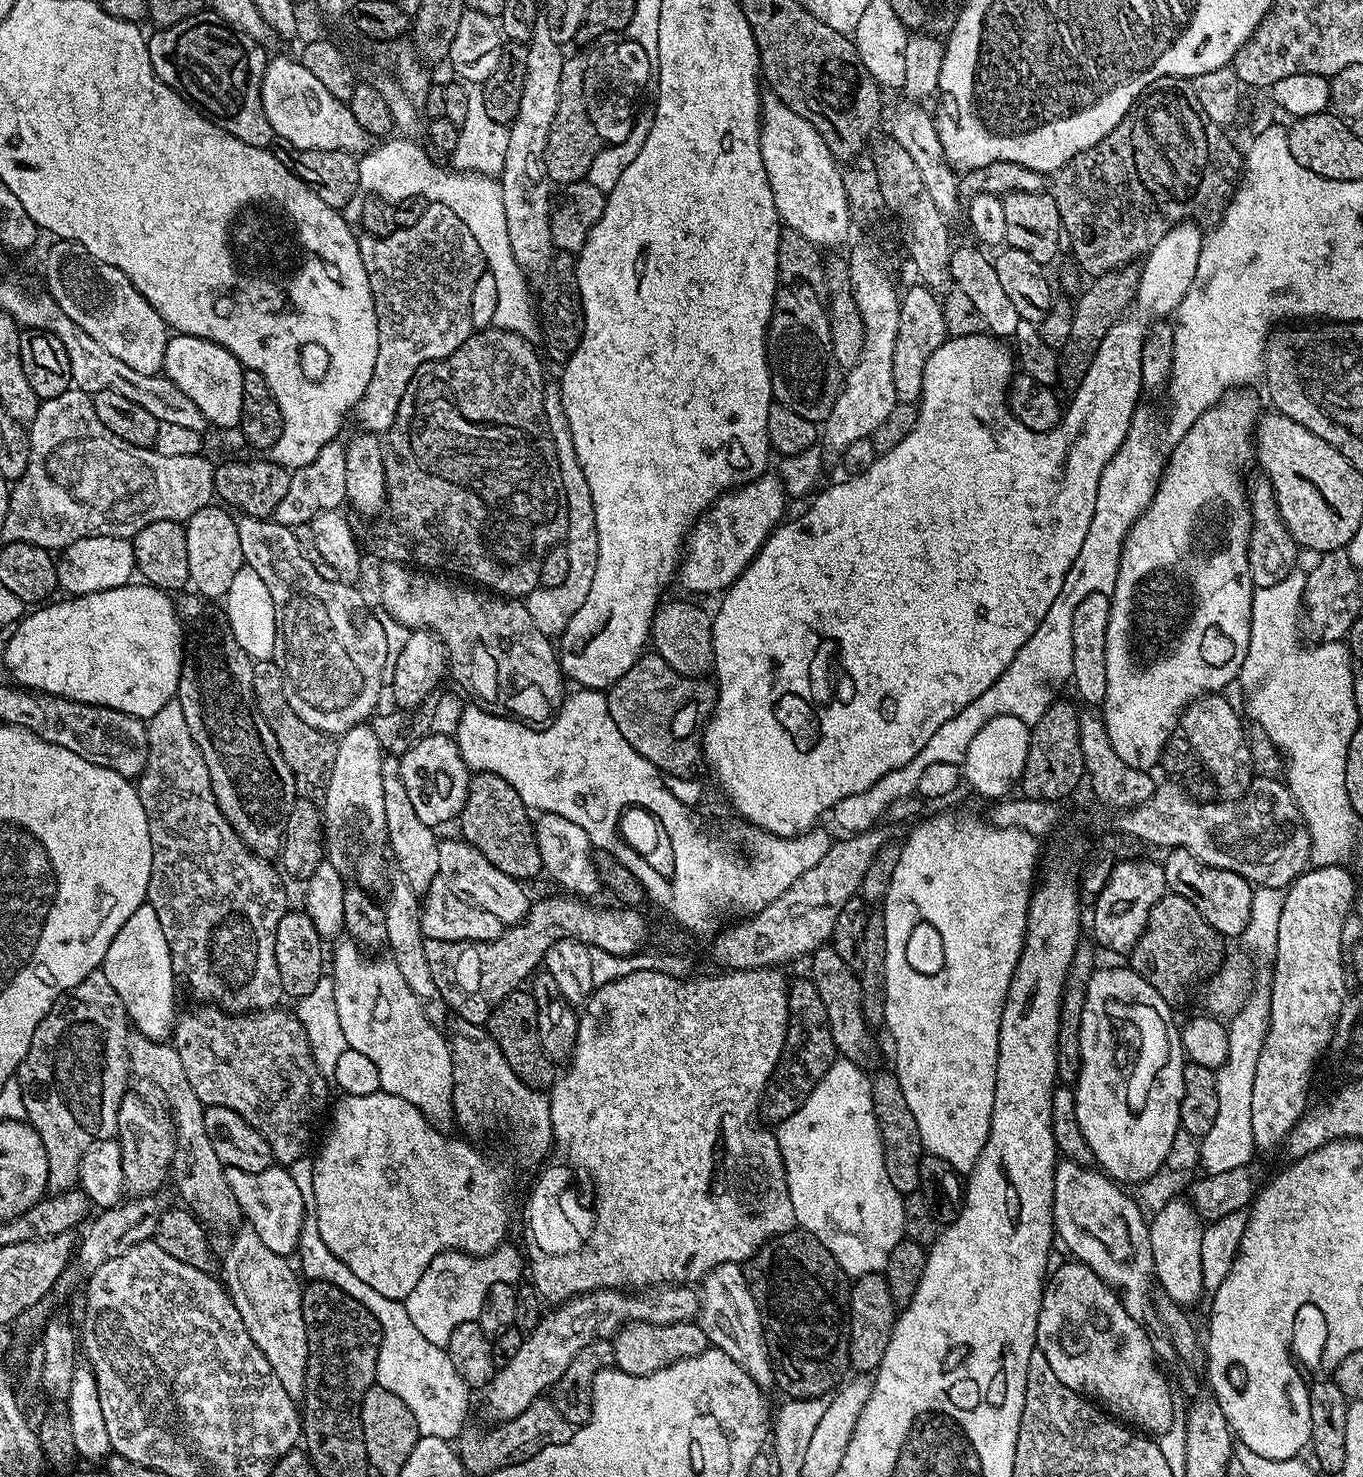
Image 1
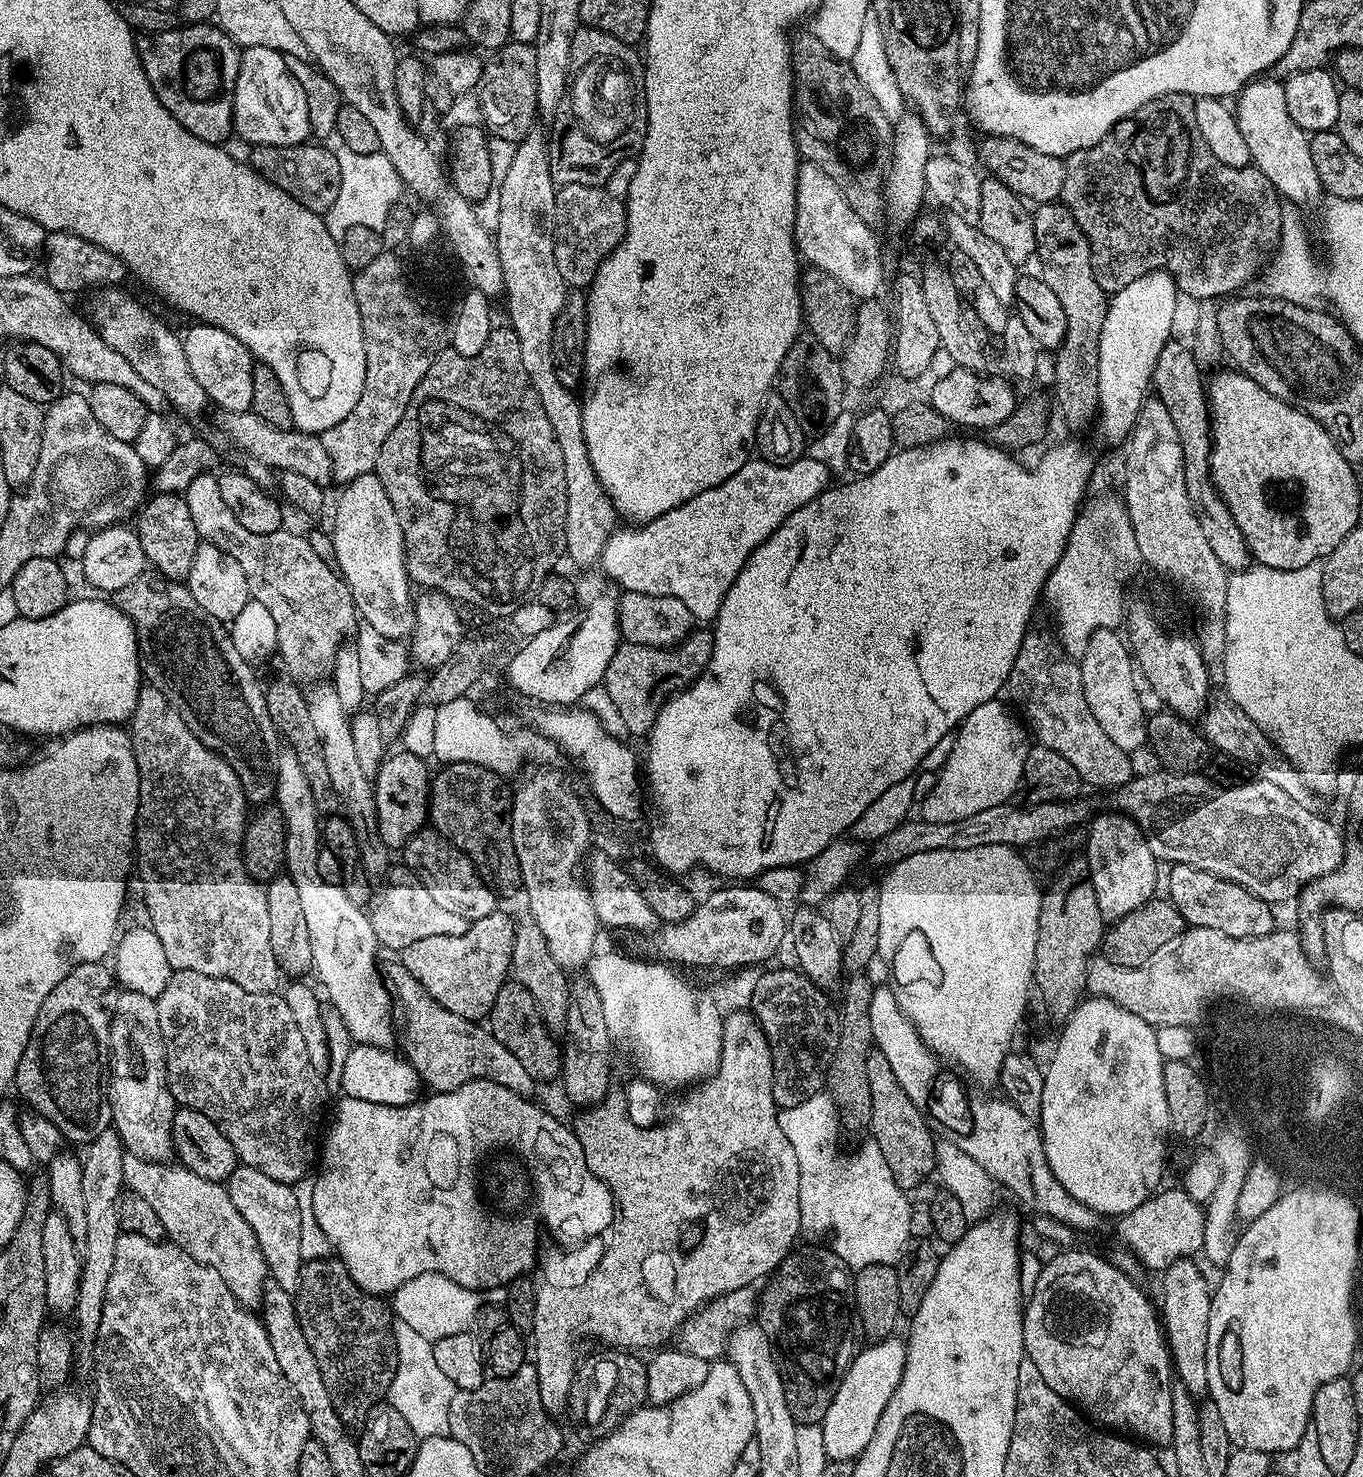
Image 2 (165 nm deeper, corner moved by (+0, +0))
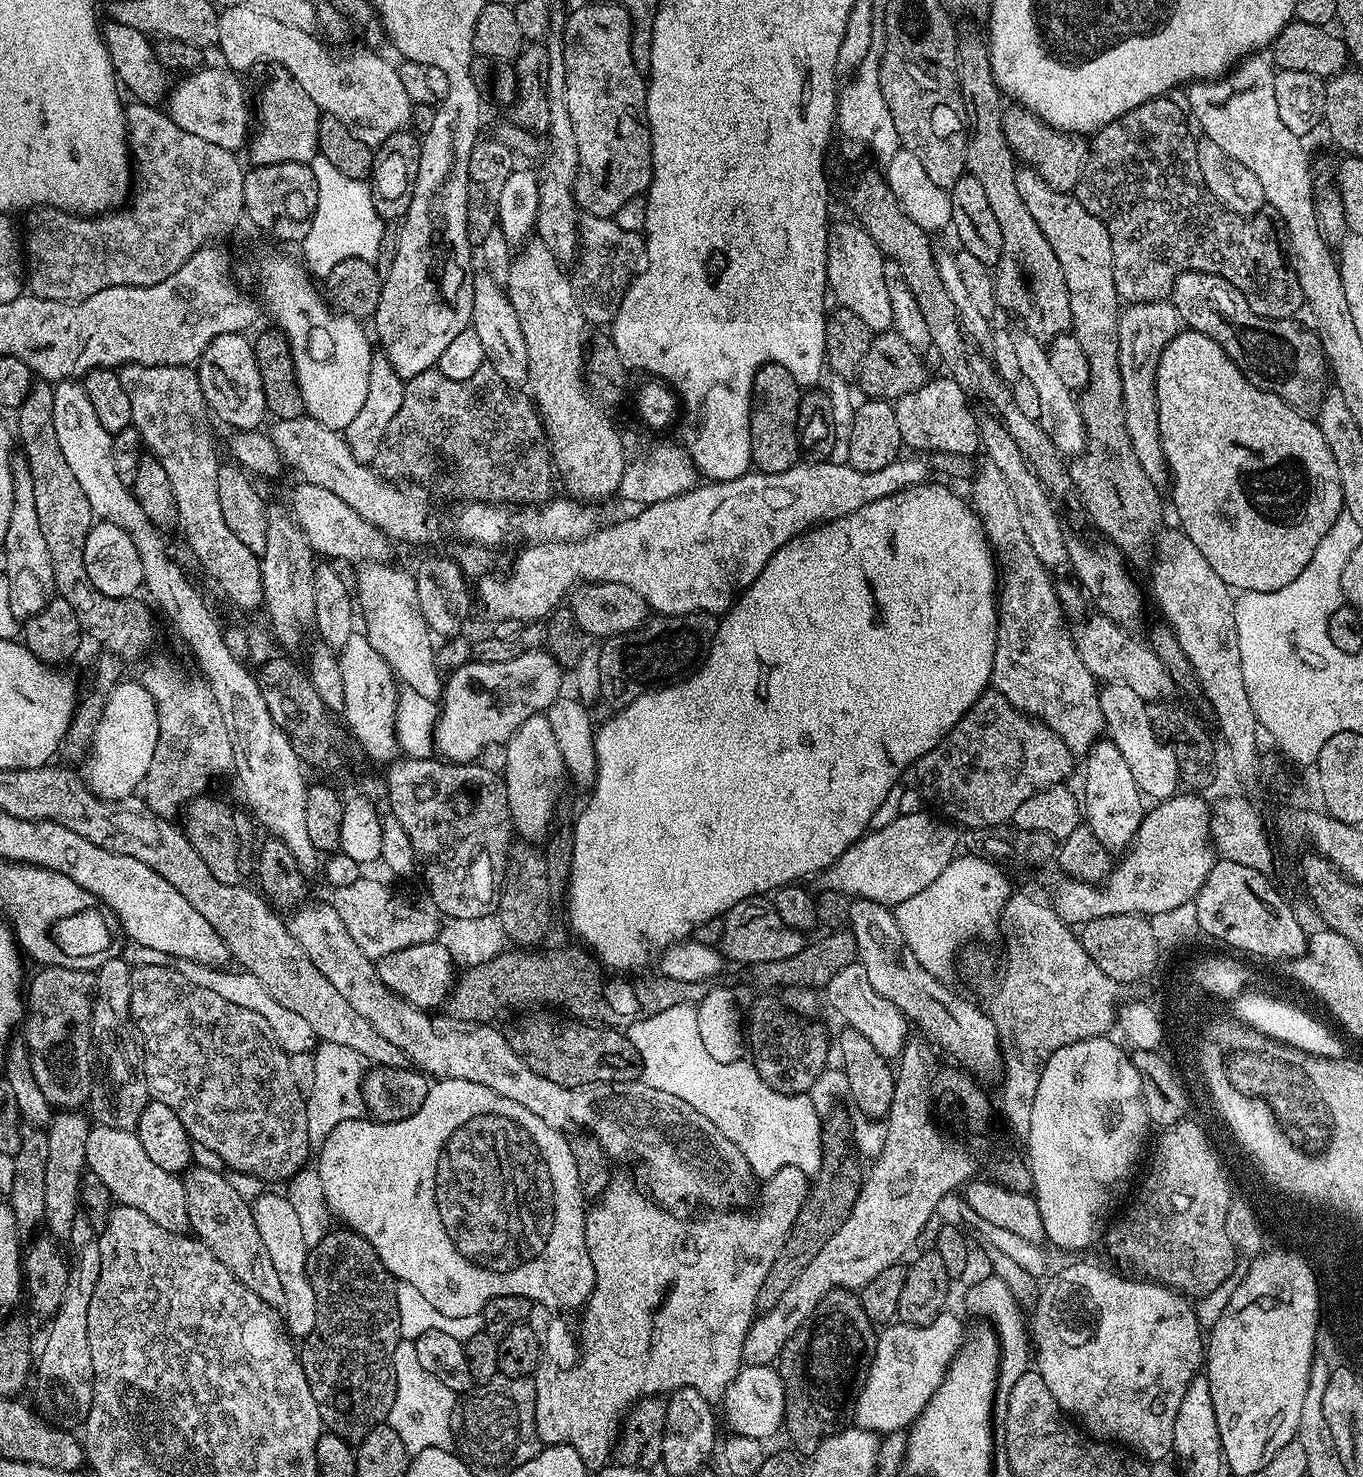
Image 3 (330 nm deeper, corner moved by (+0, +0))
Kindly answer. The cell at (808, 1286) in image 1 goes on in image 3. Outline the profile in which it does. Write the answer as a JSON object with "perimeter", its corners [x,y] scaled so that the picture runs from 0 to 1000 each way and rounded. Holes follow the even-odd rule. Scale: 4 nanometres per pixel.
{"perimeter":[[[613,872],[596,888],[593,896],[589,896],[581,905],[571,921],[571,928],[575,939],[575,963],[574,969],[578,969],[581,974],[580,980],[587,984],[595,984],[607,972],[616,969],[626,961],[628,947],[637,932],[637,926],[643,916],[644,902],[641,896],[635,891],[631,884],[630,877],[621,872]]]}

